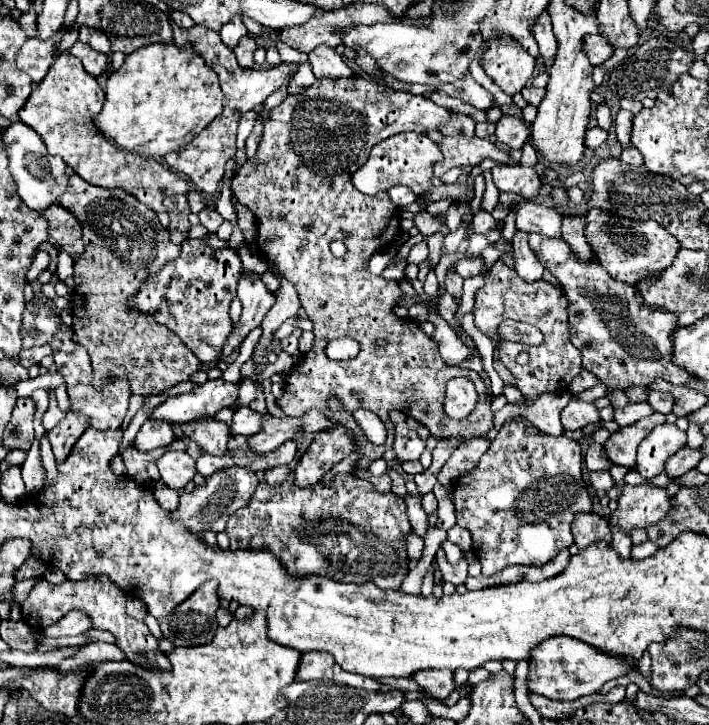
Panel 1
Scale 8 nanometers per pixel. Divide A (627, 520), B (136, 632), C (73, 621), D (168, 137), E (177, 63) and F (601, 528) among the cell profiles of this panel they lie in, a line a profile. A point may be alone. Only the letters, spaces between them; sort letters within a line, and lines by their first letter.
A
B
C
D E
F

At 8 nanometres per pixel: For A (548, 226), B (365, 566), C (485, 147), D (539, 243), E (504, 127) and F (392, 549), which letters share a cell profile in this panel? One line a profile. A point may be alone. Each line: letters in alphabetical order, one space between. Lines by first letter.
A
B F
C
D
E

